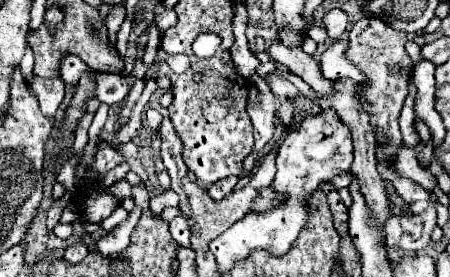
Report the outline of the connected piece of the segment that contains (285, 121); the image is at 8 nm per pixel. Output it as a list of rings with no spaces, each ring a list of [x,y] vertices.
[[[284,99],[284,101],[282,101],[282,105],[278,107],[276,117],[278,117],[278,121],[280,121],[280,125],[282,125],[284,129],[288,129],[288,127],[292,125],[294,109],[296,109],[296,105],[294,105],[294,101],[290,101],[290,99]]]

